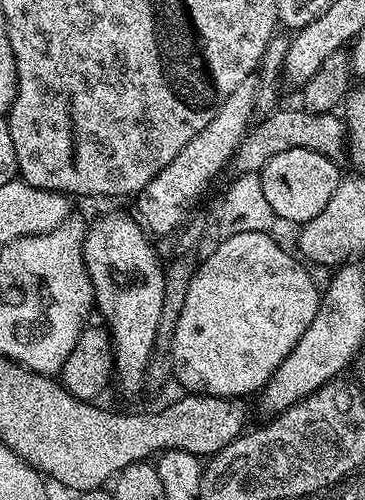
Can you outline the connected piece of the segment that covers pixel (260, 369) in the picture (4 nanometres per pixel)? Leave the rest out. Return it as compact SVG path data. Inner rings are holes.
M245 232L219 239L214 253L195 270L172 345L173 379L179 380L187 393L239 398L261 393L280 362L292 354L292 346L308 330L308 322L316 318L320 288L310 277L311 269L297 255L289 256L272 237L270 232Z

